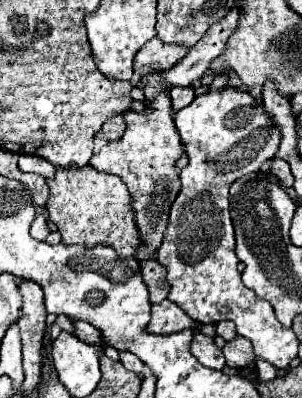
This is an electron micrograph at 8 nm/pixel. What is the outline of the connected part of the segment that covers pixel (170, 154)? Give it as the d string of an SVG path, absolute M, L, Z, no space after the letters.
M153 71L147 75L147 83L144 85L144 111L126 111L126 133L122 139L108 143L100 149L100 153L92 155L90 165L98 171L120 175L122 181L128 185L128 191L134 199L136 209L136 221L142 233L142 249L138 251L138 261L152 259L152 255L158 251L158 245L162 241L162 233L168 223L168 211L178 195L180 179L178 169L174 167L176 159L184 153L180 135L172 121L172 101L170 91L160 81L160 71Z

